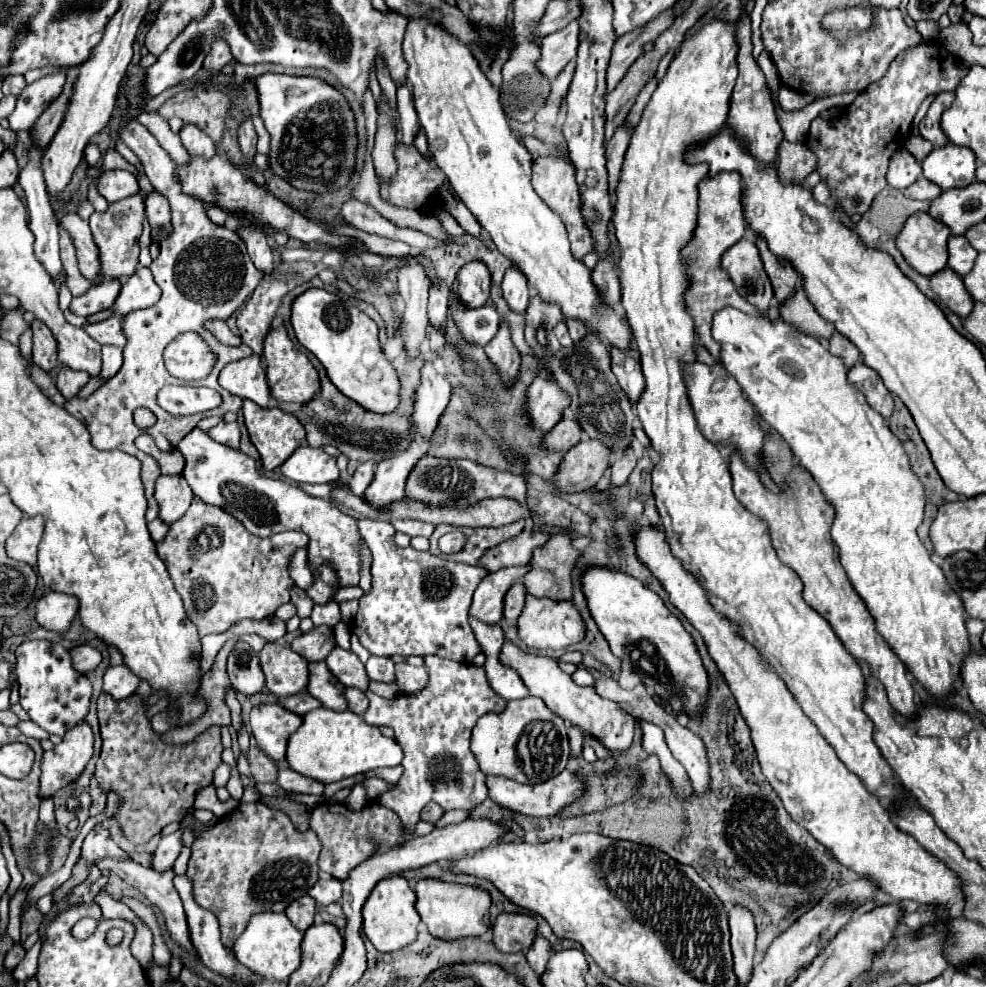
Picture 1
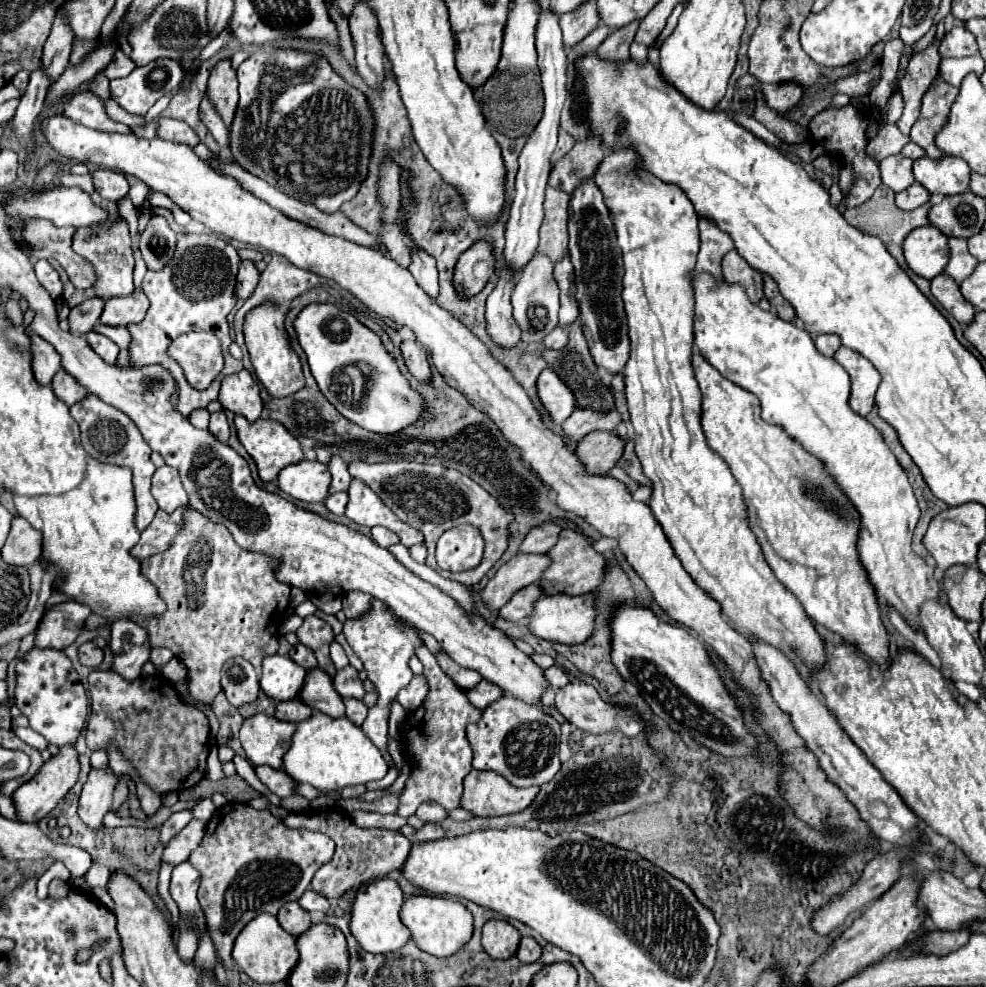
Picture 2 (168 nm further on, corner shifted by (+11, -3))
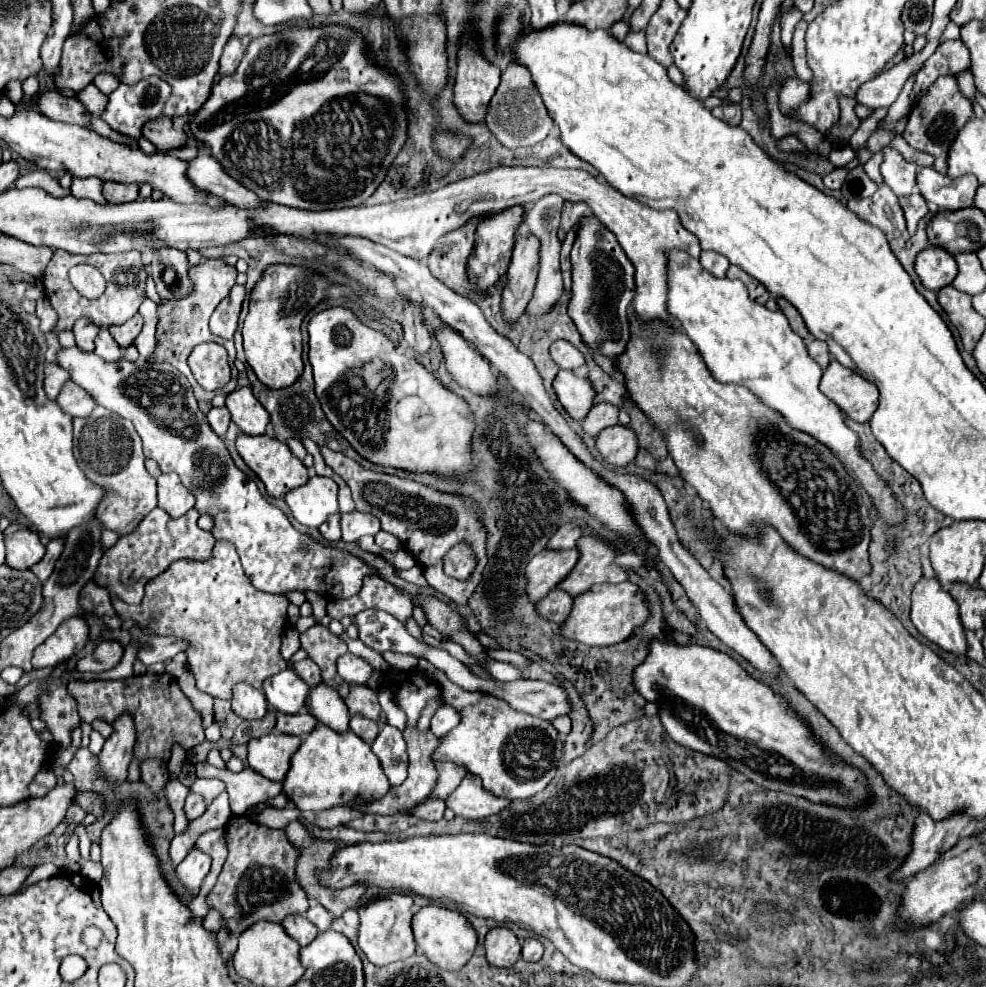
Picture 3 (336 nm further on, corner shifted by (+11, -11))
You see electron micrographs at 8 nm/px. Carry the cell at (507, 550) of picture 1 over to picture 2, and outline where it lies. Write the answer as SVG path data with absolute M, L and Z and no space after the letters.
M544 523L540 527L534 527L524 539L524 543L520 545L520 551L522 553L548 553L548 549L556 545L560 531L562 527L556 523Z

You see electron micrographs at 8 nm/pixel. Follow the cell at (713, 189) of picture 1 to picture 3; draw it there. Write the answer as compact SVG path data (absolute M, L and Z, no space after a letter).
M702 251L702 257L700 257L700 263L702 267L714 275L714 277L724 277L726 275L726 269L728 269L728 259L716 251Z

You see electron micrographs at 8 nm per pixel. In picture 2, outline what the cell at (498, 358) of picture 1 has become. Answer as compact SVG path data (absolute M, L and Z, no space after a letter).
M508 269L502 271L496 289L490 293L486 301L486 321L488 321L488 333L490 337L510 349L520 341L520 327L516 325L512 317L512 305L510 305L510 295L516 285L518 277L512 277Z

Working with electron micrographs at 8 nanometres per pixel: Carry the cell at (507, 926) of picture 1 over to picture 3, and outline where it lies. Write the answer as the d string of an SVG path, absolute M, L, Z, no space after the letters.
M494 927L486 935L486 959L494 967L512 967L520 959L520 941L508 927Z

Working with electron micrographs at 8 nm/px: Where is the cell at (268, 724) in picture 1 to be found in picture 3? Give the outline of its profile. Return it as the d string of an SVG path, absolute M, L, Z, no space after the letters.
M268 733L248 741L248 765L272 781L284 781L290 757L298 751L302 739L284 733Z

